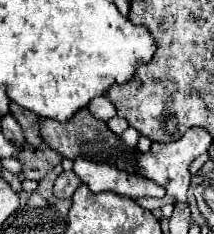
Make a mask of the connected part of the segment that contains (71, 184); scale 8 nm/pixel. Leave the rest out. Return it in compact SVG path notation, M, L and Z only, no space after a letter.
M64 171L56 181L54 181L54 195L58 199L70 199L74 195L74 191L78 189L82 181L74 175L74 171Z

